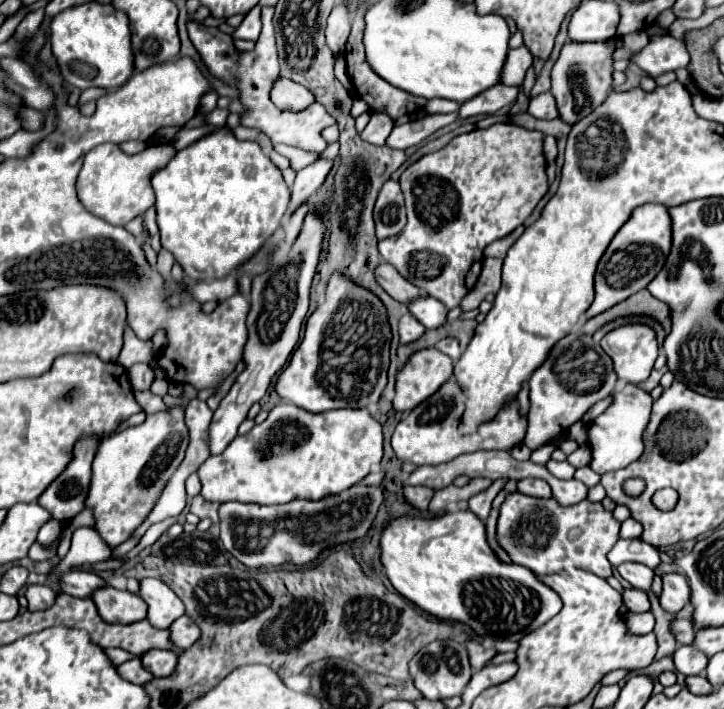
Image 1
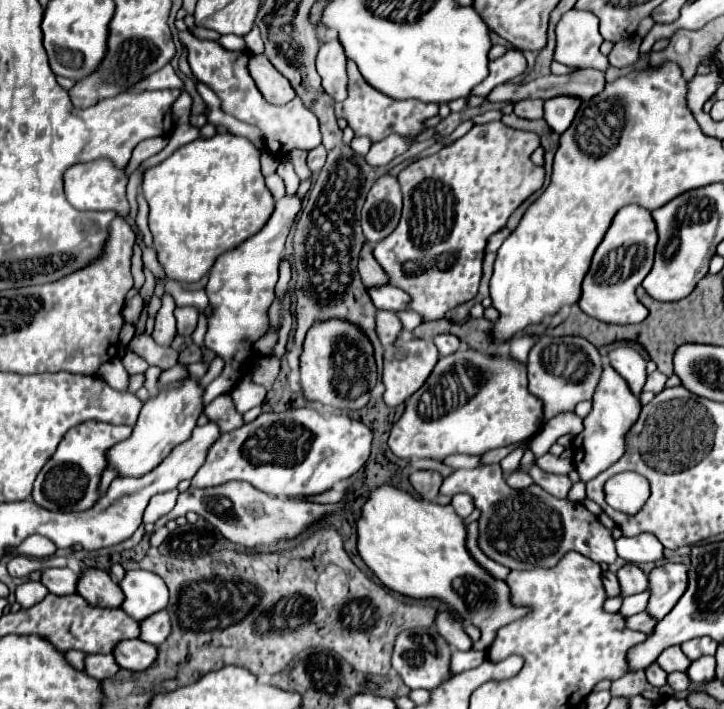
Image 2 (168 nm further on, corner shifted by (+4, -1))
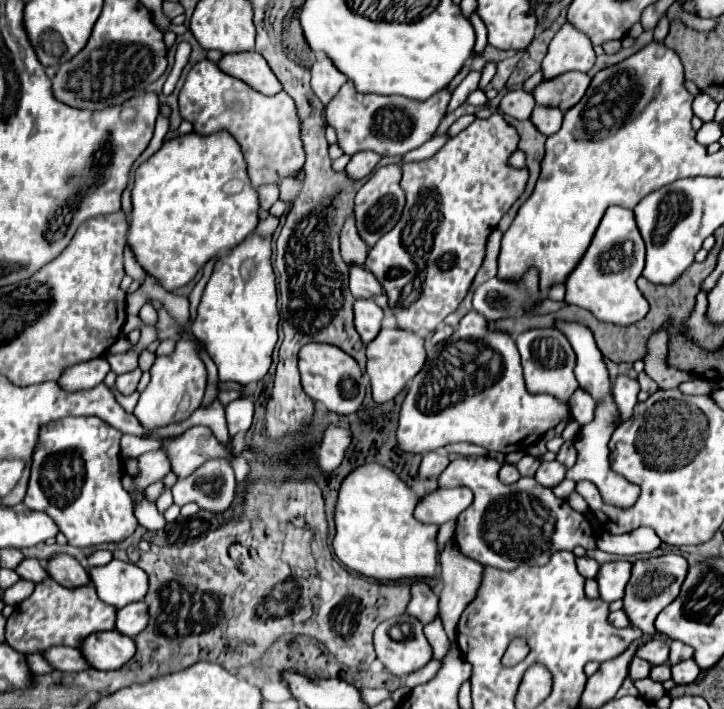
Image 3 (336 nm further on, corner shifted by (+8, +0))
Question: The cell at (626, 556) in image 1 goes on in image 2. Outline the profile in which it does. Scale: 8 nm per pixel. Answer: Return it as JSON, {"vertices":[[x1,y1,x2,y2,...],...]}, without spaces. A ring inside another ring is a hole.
{"vertices":[[639,534,633,538,621,536,617,542,617,556,631,564,641,562,659,562,663,558,663,546,653,534]]}

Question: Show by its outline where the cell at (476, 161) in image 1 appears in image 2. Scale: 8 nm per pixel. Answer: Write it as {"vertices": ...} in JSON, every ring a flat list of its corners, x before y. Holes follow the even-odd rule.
{"vertices":[[489,122,473,126,465,136,437,154,421,158,399,172,397,180,403,194,403,216,399,226,375,244,373,256,383,270,387,270,389,282,413,298,411,310,423,314,425,320,443,318,451,308,477,296,487,238,501,230,523,200,543,186,545,170,531,162,531,154,537,146,537,134,507,128,503,122]]}

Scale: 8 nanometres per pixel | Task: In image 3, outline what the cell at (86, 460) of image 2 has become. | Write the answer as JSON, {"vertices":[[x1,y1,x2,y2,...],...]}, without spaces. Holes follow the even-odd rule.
{"vertices":[[97,417,57,419,39,429,33,451,31,477,23,503,47,513,75,547,119,543,137,529,133,501,123,489,119,457,121,433]]}

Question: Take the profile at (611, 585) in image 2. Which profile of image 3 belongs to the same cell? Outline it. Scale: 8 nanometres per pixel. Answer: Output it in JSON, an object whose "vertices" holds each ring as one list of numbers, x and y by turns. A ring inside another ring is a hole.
{"vertices":[[577,557,575,563,577,563,577,569,579,569,579,573,583,577,595,579,595,573,599,571,599,563,595,559,591,559,591,557]]}

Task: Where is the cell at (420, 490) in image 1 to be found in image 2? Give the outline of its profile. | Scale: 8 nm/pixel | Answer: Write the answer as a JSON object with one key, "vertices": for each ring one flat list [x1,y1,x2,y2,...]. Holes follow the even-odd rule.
{"vertices":[[421,470,421,472,413,472,413,474,409,476,409,482,411,482,411,486,415,488,415,492,417,492,423,500,433,502,433,500,437,498,437,492,439,492,439,486,441,486,443,478,441,478,439,472]]}

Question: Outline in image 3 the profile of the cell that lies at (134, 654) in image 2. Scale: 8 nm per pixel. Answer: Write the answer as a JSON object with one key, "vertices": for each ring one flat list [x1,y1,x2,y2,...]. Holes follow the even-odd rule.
{"vertices":[[99,631,85,637,79,645,79,651,89,667,99,671,113,671,135,655,135,643,131,637,119,631]]}

